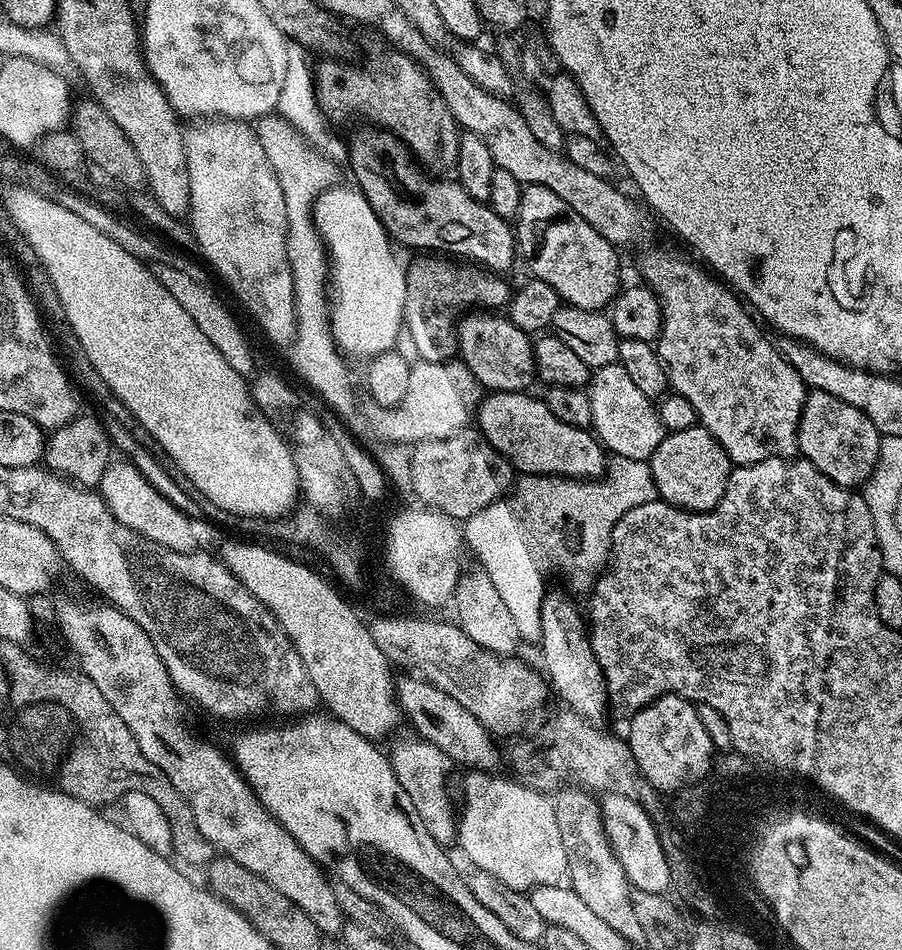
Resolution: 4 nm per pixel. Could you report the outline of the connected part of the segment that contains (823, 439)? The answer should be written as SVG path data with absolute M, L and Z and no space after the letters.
M811 390L805 395L796 431L798 452L826 474L830 482L853 490L867 484L880 457L881 439L874 422L862 410L854 410L850 402L842 402L842 398L834 398L834 394L826 394L824 390Z

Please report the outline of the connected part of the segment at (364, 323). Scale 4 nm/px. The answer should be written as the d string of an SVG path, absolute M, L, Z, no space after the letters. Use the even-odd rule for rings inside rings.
M329 186L312 204L312 225L320 235L328 253L330 275L326 289L330 303L328 323L332 326L332 337L345 357L352 360L372 361L375 356L391 352L397 347L404 328L404 307L406 306L406 274L410 263L409 249L400 244L382 226L374 206L355 186L340 188Z

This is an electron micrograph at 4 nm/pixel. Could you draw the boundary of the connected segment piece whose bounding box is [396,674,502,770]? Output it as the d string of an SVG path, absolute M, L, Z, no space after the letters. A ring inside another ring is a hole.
M404 674L396 680L396 701L400 704L400 711L403 719L412 723L411 731L420 739L430 742L434 746L438 746L438 750L442 750L448 755L449 760L457 765L464 765L470 770L492 770L497 766L496 763L502 760L502 752L496 749L493 733L482 726L482 722L478 722L478 718L474 718L474 714L470 714L470 710L466 710L466 706L462 706L455 698L450 698L450 694L446 694L446 690L438 690L438 686L434 686L429 680L423 679L415 674Z

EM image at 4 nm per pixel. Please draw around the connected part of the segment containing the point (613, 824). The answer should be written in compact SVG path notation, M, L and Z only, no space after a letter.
M613 792L603 793L599 797L599 801L606 838L614 850L618 862L622 864L622 870L626 870L629 884L637 892L667 893L672 888L670 870L666 866L666 854L662 850L660 835L656 832L656 823L647 810L638 802Z

